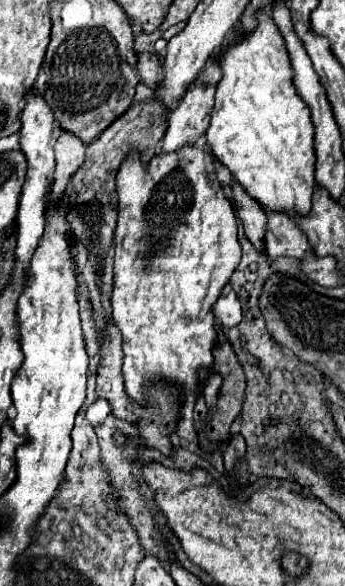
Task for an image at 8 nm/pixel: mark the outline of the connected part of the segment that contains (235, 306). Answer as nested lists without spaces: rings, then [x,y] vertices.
[[[223,290],[219,300],[213,306],[213,314],[215,318],[225,326],[225,328],[233,328],[241,322],[241,304],[235,296],[235,292],[231,290]]]

